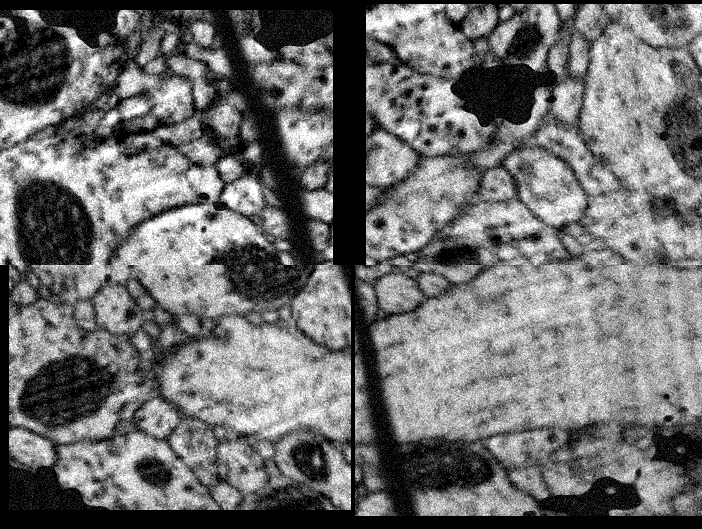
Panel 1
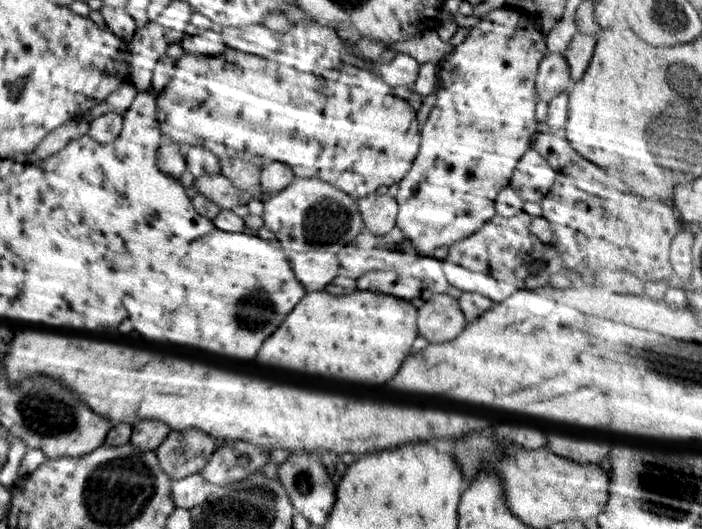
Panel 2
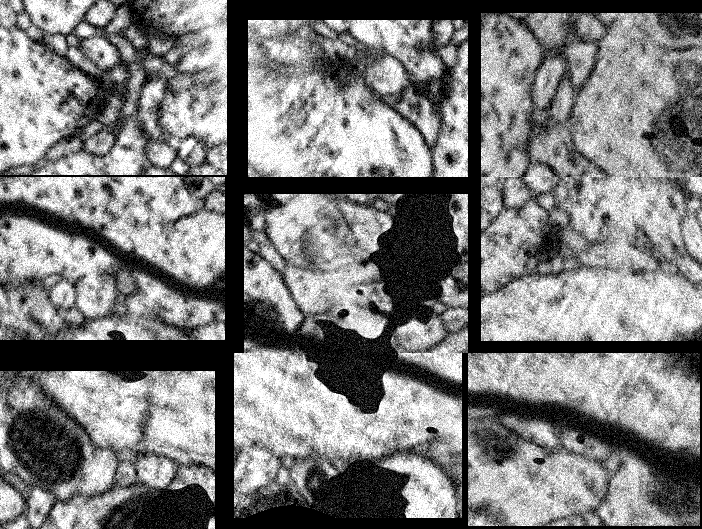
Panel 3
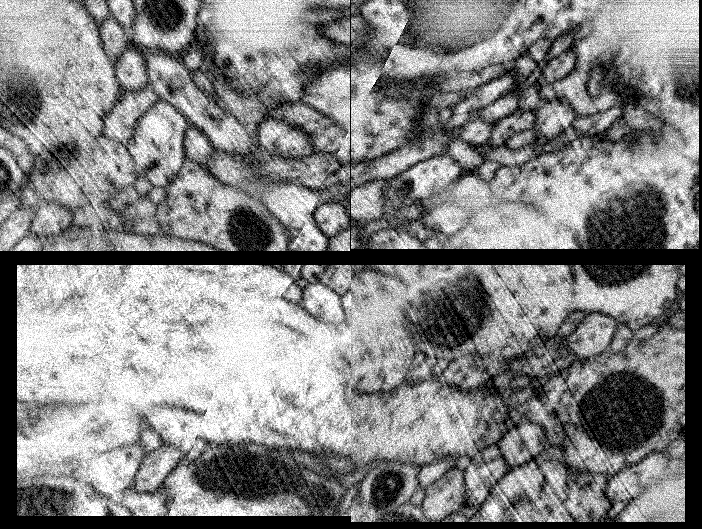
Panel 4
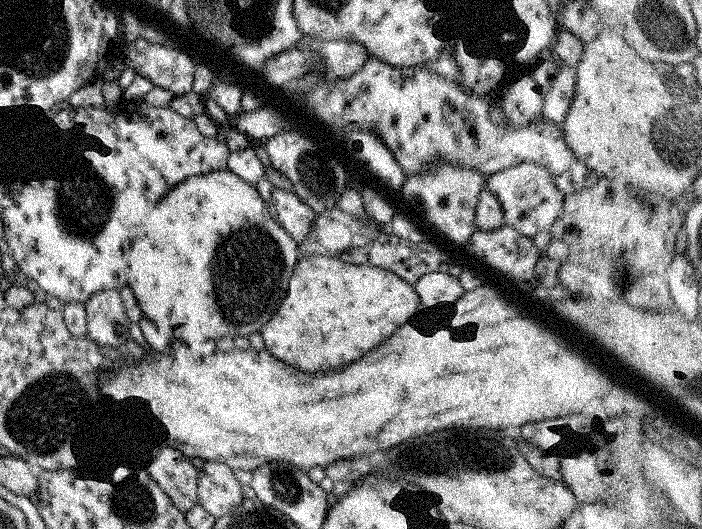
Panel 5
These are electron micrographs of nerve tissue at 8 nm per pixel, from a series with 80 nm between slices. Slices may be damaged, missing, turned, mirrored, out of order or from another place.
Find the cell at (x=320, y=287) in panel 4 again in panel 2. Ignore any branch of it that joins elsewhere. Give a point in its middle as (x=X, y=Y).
(x=440, y=318)

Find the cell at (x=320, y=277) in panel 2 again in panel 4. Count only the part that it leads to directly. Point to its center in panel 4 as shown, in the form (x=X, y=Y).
(x=448, y=218)

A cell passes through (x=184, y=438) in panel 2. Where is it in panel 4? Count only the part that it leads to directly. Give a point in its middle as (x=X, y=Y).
(x=486, y=469)

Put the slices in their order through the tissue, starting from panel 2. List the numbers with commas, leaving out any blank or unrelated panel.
2, 3, 5, 1, 4

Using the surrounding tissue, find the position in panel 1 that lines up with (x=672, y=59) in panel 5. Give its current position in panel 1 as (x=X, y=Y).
(x=678, y=42)

